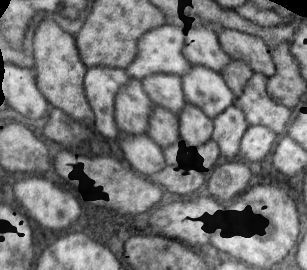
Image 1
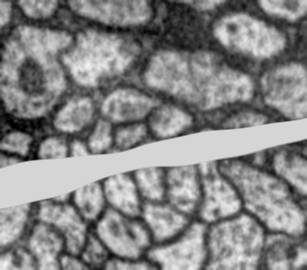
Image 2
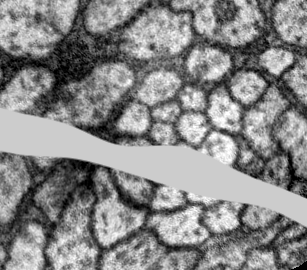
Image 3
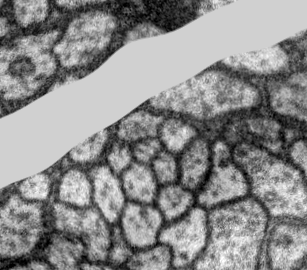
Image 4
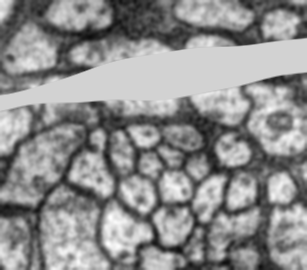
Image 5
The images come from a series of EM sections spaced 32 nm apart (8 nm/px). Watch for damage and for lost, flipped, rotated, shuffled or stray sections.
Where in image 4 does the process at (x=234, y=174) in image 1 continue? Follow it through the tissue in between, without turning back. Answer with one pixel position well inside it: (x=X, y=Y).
(x=91, y=143)

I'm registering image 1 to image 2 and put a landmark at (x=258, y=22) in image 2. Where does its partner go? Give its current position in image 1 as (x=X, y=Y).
(x=36, y=214)

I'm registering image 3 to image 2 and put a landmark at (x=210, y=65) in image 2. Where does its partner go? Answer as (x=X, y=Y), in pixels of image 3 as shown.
(x=74, y=93)

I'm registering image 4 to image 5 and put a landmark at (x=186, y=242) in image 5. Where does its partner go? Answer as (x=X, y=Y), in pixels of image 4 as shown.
(x=127, y=243)

